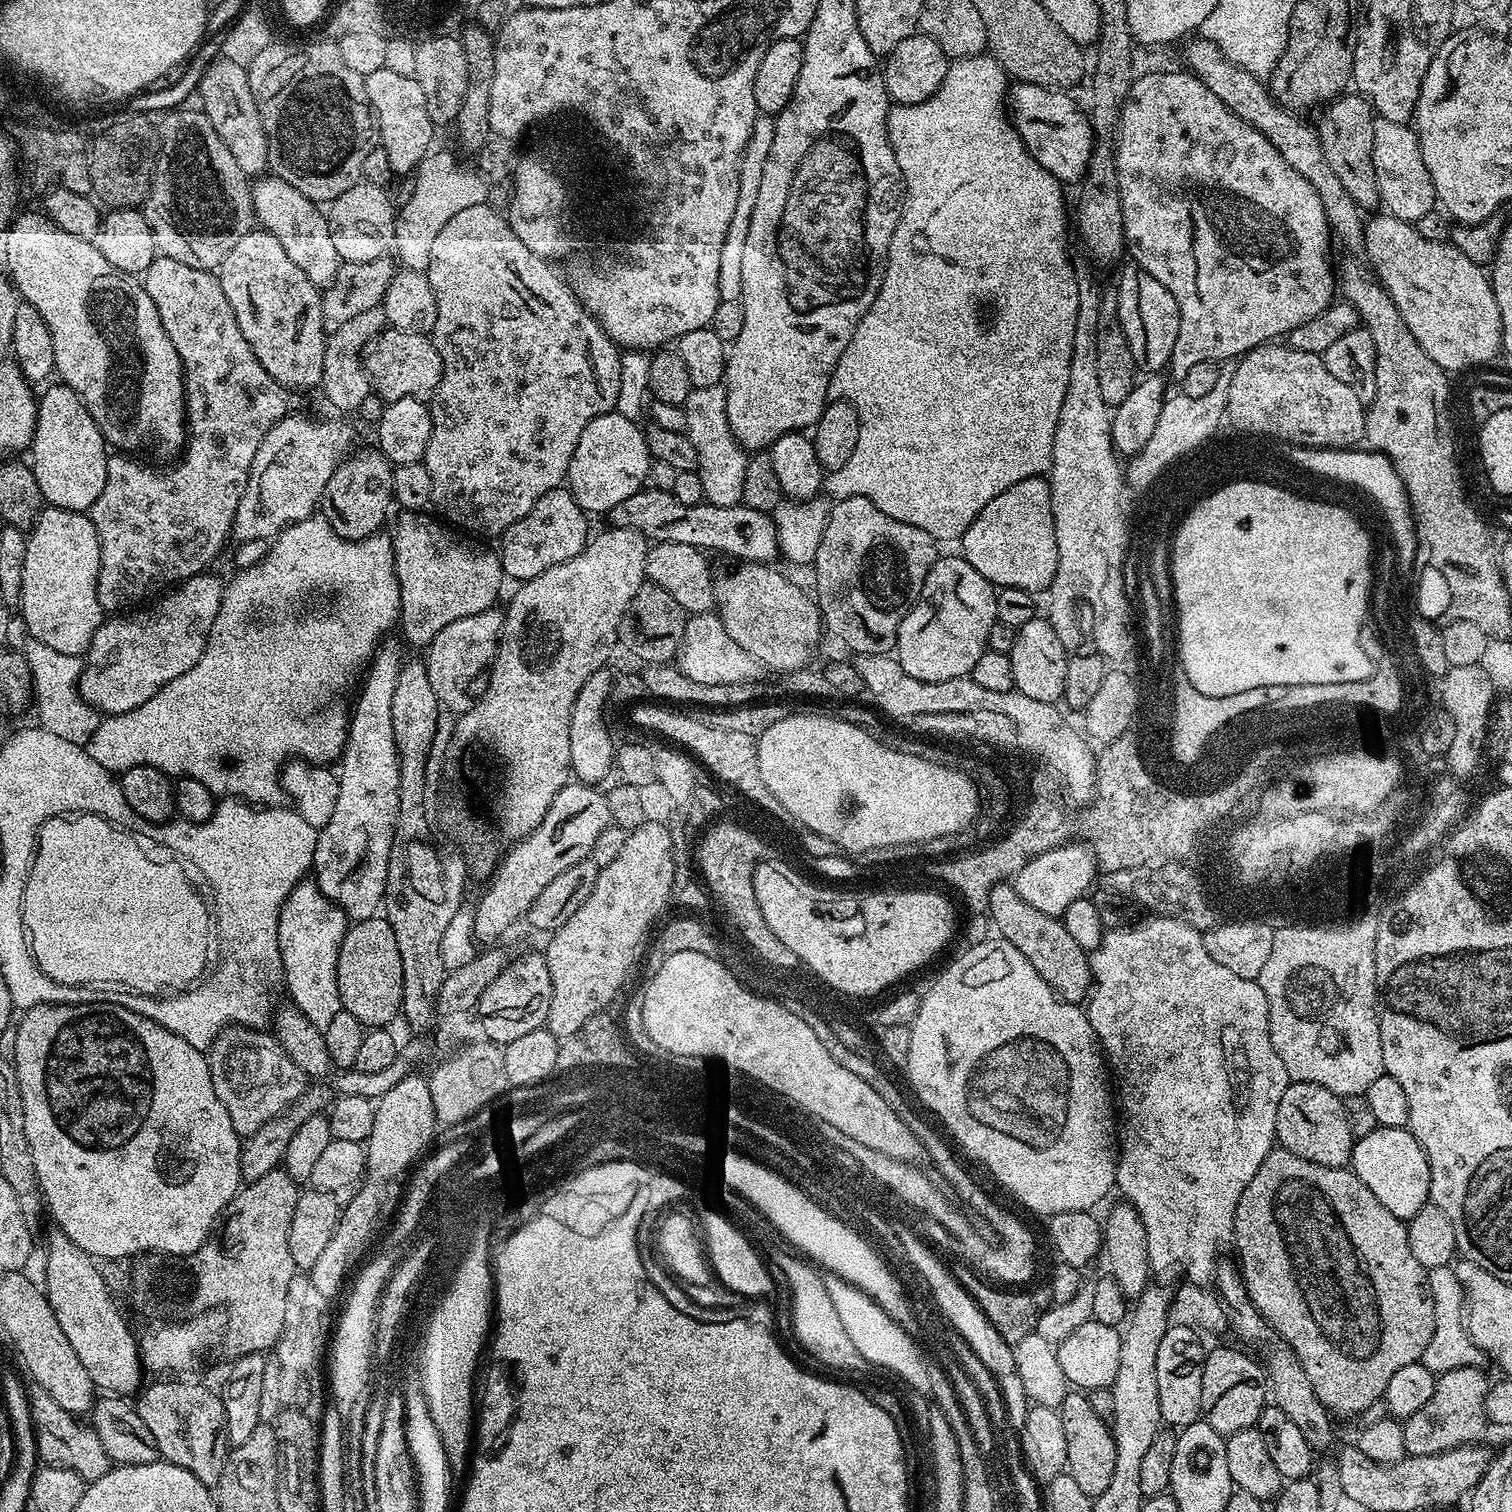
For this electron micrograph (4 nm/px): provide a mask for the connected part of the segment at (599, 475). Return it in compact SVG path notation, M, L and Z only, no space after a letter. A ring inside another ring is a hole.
M615 410L602 414L582 430L582 438L578 438L578 446L574 450L574 458L568 467L568 479L566 487L572 493L572 497L578 502L578 506L589 514L608 513L611 508L618 506L622 498L630 498L630 494L640 491L645 487L648 476L648 443L644 441L644 432L637 421L624 418Z

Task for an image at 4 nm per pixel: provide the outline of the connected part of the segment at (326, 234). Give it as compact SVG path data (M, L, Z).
M264 174L252 184L252 205L259 227L278 238L282 250L286 250L286 255L301 268L306 278L310 278L310 282L323 290L336 281L342 261L328 229L328 217L315 200L294 190L294 186L280 176Z

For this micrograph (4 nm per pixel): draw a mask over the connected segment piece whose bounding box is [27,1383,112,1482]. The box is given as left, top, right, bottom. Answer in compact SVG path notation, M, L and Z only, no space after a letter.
M38 1383L27 1385L29 1412L32 1415L32 1426L36 1442L37 1457L47 1465L72 1468L85 1482L97 1480L108 1472L112 1463L95 1431L84 1423L80 1424L77 1417L62 1410L58 1402L47 1394Z

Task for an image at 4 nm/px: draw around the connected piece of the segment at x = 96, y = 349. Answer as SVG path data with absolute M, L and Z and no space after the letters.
M39 211L36 212L28 212L25 216L17 215L8 225L2 239L4 239L4 256L8 259L6 272L15 291L22 297L23 303L34 306L34 310L38 310L42 314L42 318L50 330L50 338L54 342L55 375L63 383L68 384L70 390L74 390L74 394L78 394L78 398L82 398L86 410L90 410L90 418L94 418L98 430L113 449L128 450L124 448L144 448L147 444L154 444L160 446L161 450L168 454L176 451L179 453L186 444L184 367L178 358L178 350L174 350L174 342L170 342L170 334L166 334L166 330L162 326L162 318L158 318L158 310L154 306L150 294L146 294L143 283L135 275L118 270L118 266L110 266L110 262L106 262L106 258L102 258L102 254L92 240L83 240L74 234L66 234L66 230L62 230L54 221L49 220Z

